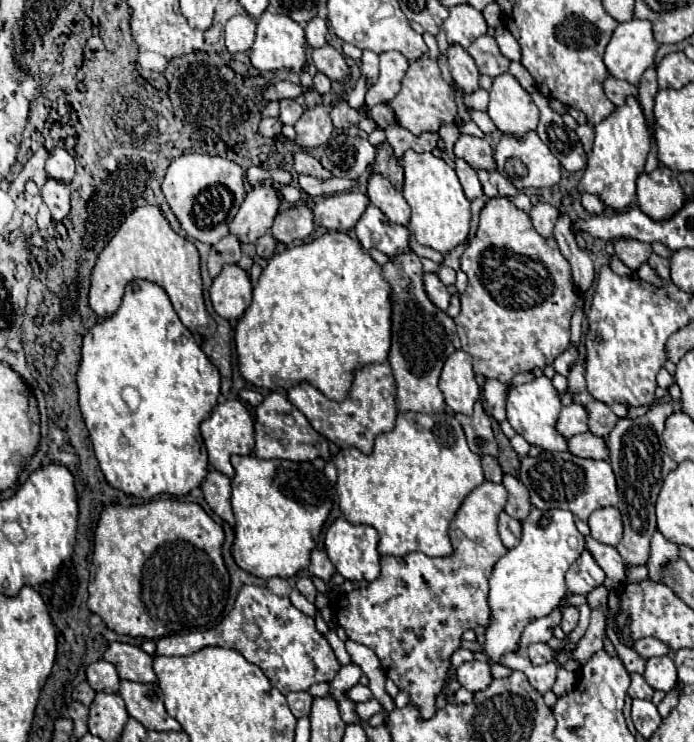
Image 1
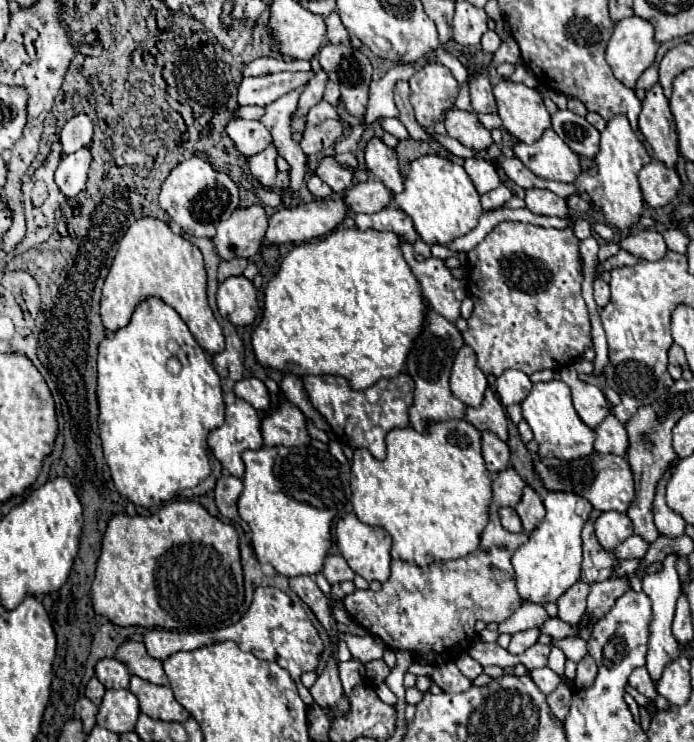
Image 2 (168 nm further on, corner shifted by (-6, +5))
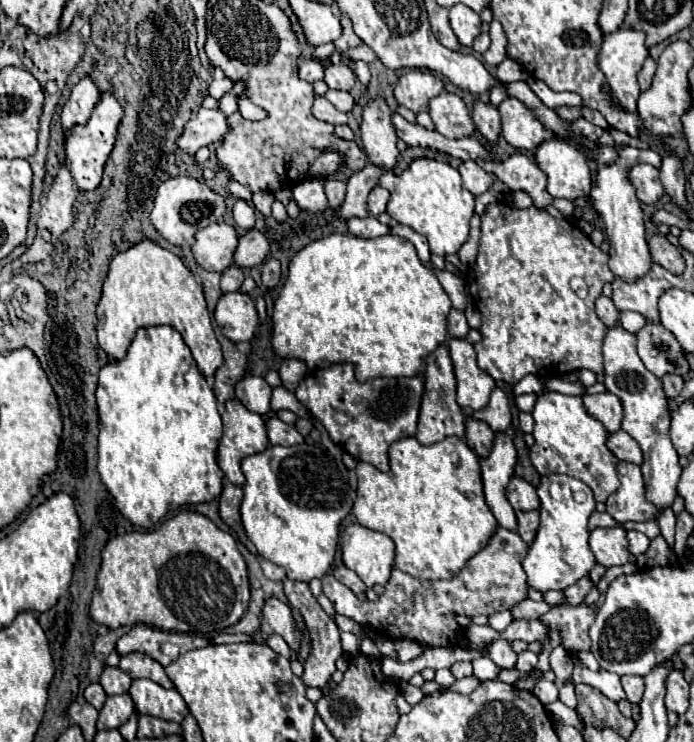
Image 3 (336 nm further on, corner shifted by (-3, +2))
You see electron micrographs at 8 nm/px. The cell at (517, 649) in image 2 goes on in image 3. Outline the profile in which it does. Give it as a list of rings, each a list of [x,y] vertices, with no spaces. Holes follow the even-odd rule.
[[[498,639],[490,645],[490,659],[500,665],[502,669],[512,669],[516,665],[516,659],[518,659],[518,653],[512,649],[512,643],[506,641],[506,639]]]

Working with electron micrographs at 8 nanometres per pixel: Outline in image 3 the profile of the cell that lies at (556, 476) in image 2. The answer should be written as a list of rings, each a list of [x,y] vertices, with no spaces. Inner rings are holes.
[[[618,461],[616,465],[620,487],[606,499],[606,511],[618,521],[648,521],[654,519],[654,507],[644,499],[644,481],[638,465]]]

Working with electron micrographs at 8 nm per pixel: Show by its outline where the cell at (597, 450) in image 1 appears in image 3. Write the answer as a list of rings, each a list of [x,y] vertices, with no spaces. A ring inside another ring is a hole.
[[[620,429],[616,433],[610,433],[606,445],[614,453],[614,457],[620,461],[628,461],[634,465],[642,463],[642,451],[640,451],[638,443],[630,435],[626,435],[626,431]]]

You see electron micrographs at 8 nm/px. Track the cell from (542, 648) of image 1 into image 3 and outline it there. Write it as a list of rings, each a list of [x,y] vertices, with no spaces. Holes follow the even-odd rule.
[[[522,651],[522,653],[518,655],[516,669],[518,669],[522,675],[528,675],[536,665],[538,665],[538,655],[536,655],[536,653],[532,653],[532,651]]]

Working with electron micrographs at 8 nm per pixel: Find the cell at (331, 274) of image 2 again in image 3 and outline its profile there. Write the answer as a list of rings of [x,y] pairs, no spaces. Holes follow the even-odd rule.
[[[332,233],[298,251],[272,311],[272,349],[280,357],[300,359],[310,371],[336,363],[352,363],[360,383],[374,377],[414,377],[424,369],[424,357],[446,341],[446,315],[452,303],[430,269],[422,265],[410,241],[396,235],[362,239]]]

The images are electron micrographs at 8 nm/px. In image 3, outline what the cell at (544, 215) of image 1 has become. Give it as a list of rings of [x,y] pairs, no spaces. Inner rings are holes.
[[[514,155],[508,161],[502,163],[484,163],[478,161],[486,171],[494,173],[500,181],[504,181],[510,191],[512,189],[522,189],[526,191],[536,209],[544,209],[552,203],[552,195],[546,191],[546,175],[534,165],[532,159],[524,157],[524,155]]]

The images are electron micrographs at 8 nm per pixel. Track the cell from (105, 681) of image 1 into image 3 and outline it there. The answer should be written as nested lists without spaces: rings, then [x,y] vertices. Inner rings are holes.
[[[104,667],[102,675],[100,675],[100,685],[104,687],[104,691],[108,695],[128,693],[130,683],[132,683],[132,677],[128,673],[124,673],[120,667]]]

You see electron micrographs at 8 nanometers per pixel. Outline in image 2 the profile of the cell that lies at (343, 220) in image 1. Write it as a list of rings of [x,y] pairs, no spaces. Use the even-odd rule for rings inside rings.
[[[369,178],[367,182],[359,182],[351,190],[347,190],[345,202],[347,202],[351,214],[359,214],[359,212],[373,214],[373,212],[381,212],[381,208],[389,206],[391,194],[385,188],[385,184],[381,184],[381,180]]]

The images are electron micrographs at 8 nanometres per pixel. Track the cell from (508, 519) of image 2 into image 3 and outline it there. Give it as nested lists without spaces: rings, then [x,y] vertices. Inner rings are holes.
[[[496,433],[494,449],[488,459],[480,459],[482,465],[482,481],[484,481],[484,495],[490,511],[494,513],[500,527],[508,531],[516,531],[516,515],[510,507],[504,487],[508,485],[514,465],[516,465],[516,449],[512,437],[506,433]]]

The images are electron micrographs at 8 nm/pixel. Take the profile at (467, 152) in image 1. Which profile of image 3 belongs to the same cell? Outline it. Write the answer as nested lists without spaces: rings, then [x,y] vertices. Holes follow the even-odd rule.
[[[444,91],[442,95],[434,97],[428,107],[430,107],[428,113],[440,135],[448,139],[462,139],[462,137],[474,135],[476,125],[470,117],[468,107],[458,95]]]

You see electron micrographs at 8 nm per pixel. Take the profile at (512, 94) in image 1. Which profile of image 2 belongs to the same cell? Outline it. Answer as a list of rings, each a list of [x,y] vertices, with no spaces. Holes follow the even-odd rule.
[[[503,80],[493,88],[493,94],[503,128],[519,142],[533,144],[551,128],[551,116],[535,88]]]

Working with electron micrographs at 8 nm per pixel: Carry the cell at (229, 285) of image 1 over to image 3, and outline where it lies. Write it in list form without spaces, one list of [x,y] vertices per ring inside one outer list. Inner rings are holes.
[[[240,291],[224,293],[218,299],[214,317],[222,333],[234,343],[250,341],[258,327],[258,313],[254,301]]]

